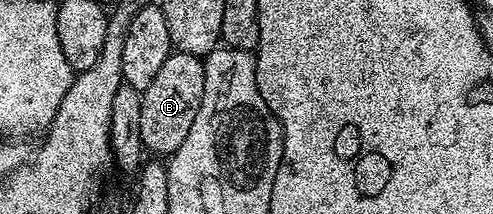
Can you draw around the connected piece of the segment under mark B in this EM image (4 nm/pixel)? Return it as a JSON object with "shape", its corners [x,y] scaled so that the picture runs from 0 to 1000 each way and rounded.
{"shape":[[[349,234],[343,266],[335,266],[335,304],[310,360],[310,383],[286,430],[290,467],[286,472],[286,659],[308,729],[345,734],[355,720],[359,696],[367,696],[375,640],[383,640],[383,598],[391,589],[391,561],[400,551],[400,509],[408,509],[408,472],[416,435],[416,322],[412,318],[412,276],[391,248]]]}

